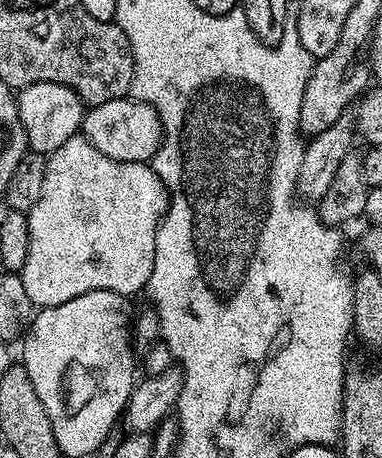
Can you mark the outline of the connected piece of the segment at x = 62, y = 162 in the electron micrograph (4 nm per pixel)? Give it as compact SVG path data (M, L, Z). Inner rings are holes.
M83 136L68 138L63 144L59 144L53 153L45 158L45 171L43 172L43 188L41 196L35 200L35 204L28 210L29 219L29 251L27 260L20 270L23 280L23 288L27 288L27 296L32 300L34 307L58 306L67 304L67 300L75 300L75 296L95 292L96 290L110 290L116 294L132 296L148 287L151 280L151 268L155 264L155 236L157 226L161 223L161 217L165 214L167 205L167 191L161 177L153 171L152 165L143 162L120 162L111 160L111 156L103 156L99 148L95 148Z

